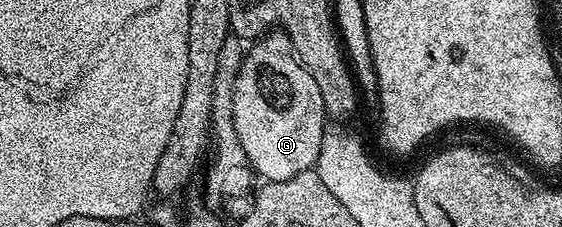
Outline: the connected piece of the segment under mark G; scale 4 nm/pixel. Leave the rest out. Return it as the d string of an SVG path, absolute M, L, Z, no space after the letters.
M270 31L250 48L253 49L246 54L245 61L237 72L237 81L233 84L233 97L231 97L239 142L242 143L248 163L262 176L260 178L262 181L295 178L295 174L310 171L319 158L319 150L323 146L323 138L327 131L323 94L315 78L291 51L289 37L284 32Z

